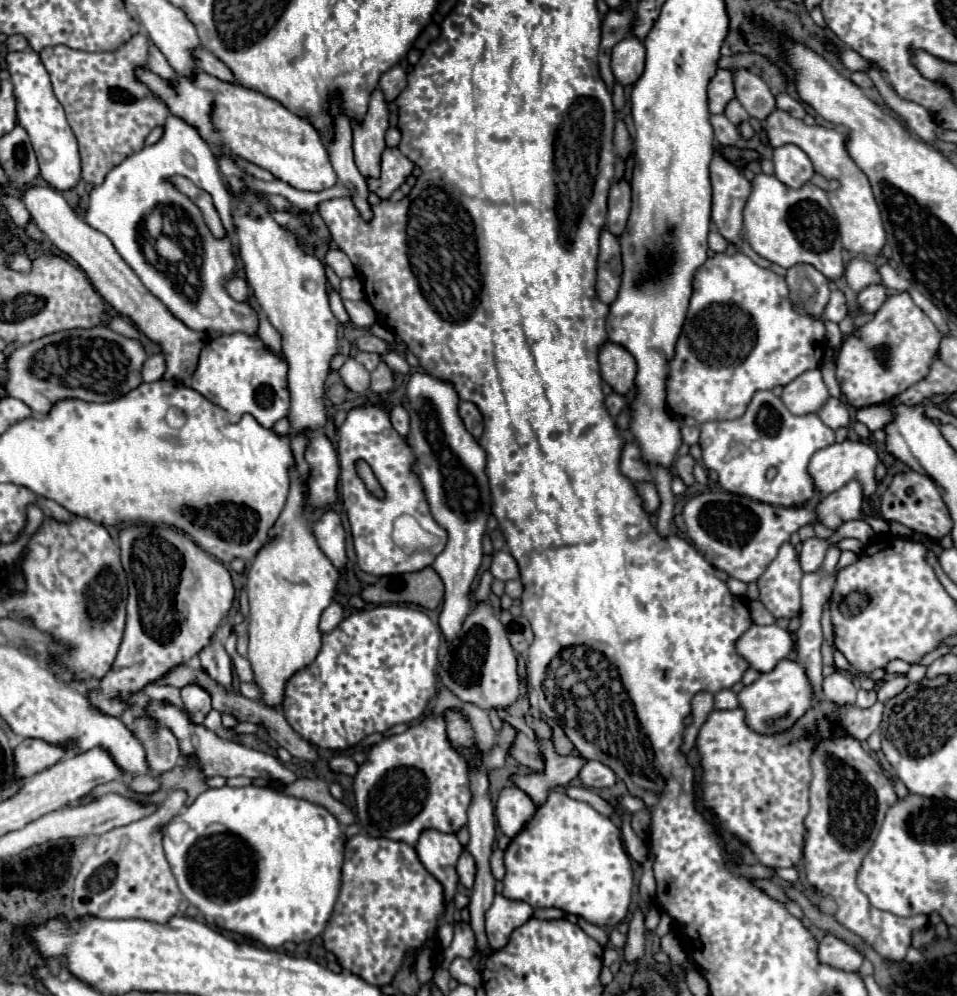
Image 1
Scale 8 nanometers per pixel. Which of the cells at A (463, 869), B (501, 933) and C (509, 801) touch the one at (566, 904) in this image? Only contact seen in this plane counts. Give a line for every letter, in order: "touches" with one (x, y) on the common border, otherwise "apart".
A: apart
B: touches (518, 900)
C: touches (524, 824)

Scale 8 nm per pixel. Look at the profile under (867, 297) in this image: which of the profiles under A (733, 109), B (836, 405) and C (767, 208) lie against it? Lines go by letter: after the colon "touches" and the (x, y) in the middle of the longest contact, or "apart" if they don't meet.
A: apart
B: apart
C: apart

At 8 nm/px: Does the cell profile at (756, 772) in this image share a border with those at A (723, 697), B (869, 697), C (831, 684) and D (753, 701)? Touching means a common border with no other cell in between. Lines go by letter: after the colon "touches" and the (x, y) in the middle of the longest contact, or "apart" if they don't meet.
A: touches (726, 709)
B: touches (864, 707)
C: touches (835, 702)
D: touches (773, 732)

